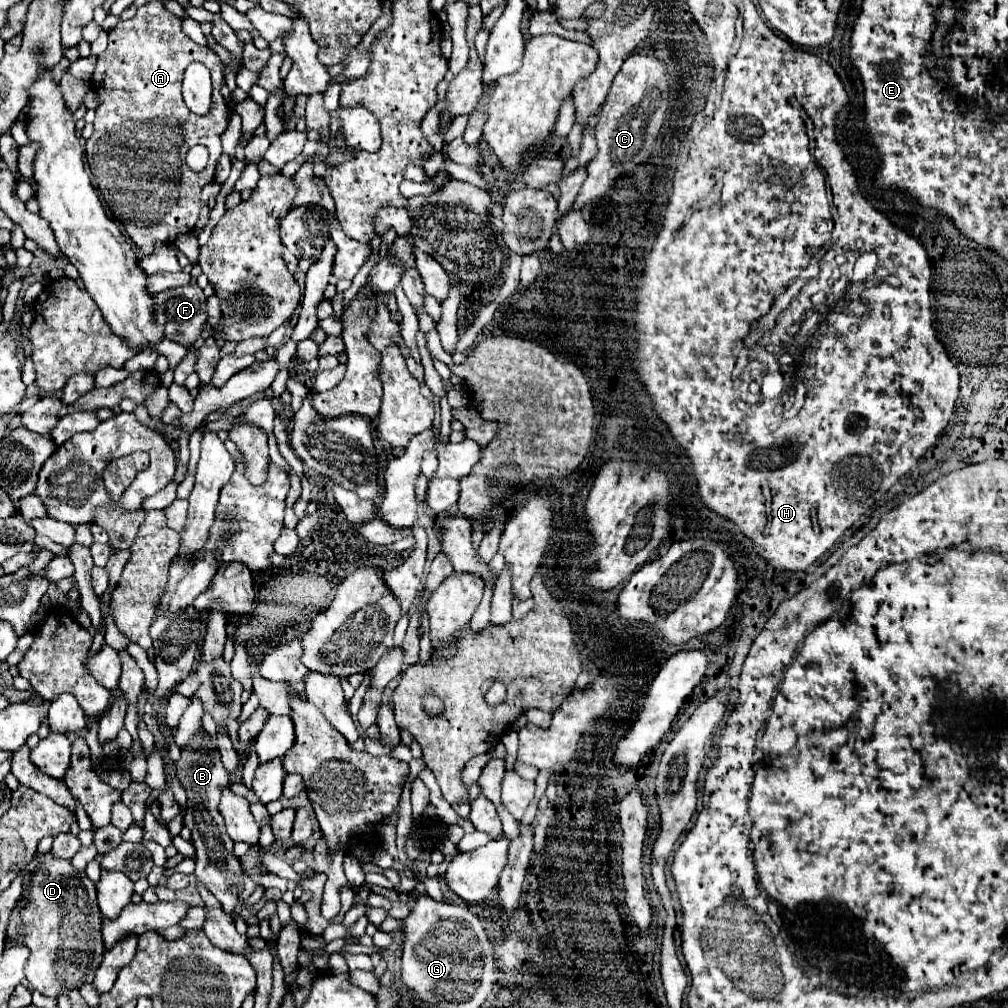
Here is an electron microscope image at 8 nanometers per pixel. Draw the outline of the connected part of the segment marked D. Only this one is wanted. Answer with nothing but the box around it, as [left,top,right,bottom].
[4,852,104,998]

